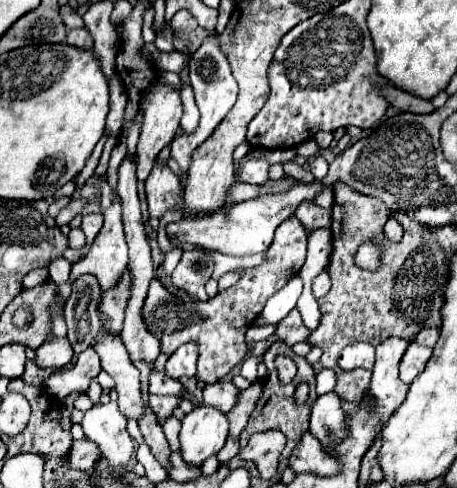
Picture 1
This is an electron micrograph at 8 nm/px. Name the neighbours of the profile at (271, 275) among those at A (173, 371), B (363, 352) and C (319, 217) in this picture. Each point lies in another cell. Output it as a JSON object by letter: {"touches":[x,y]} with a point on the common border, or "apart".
{"A":{"touches":[198,353]},"B":"apart","C":{"touches":[301,223]}}

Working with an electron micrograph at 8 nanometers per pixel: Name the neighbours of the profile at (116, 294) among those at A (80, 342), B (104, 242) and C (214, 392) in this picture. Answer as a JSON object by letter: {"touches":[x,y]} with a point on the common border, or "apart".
{"A":{"touches":[99,300]},"B":{"touches":[116,281]},"C":"apart"}

